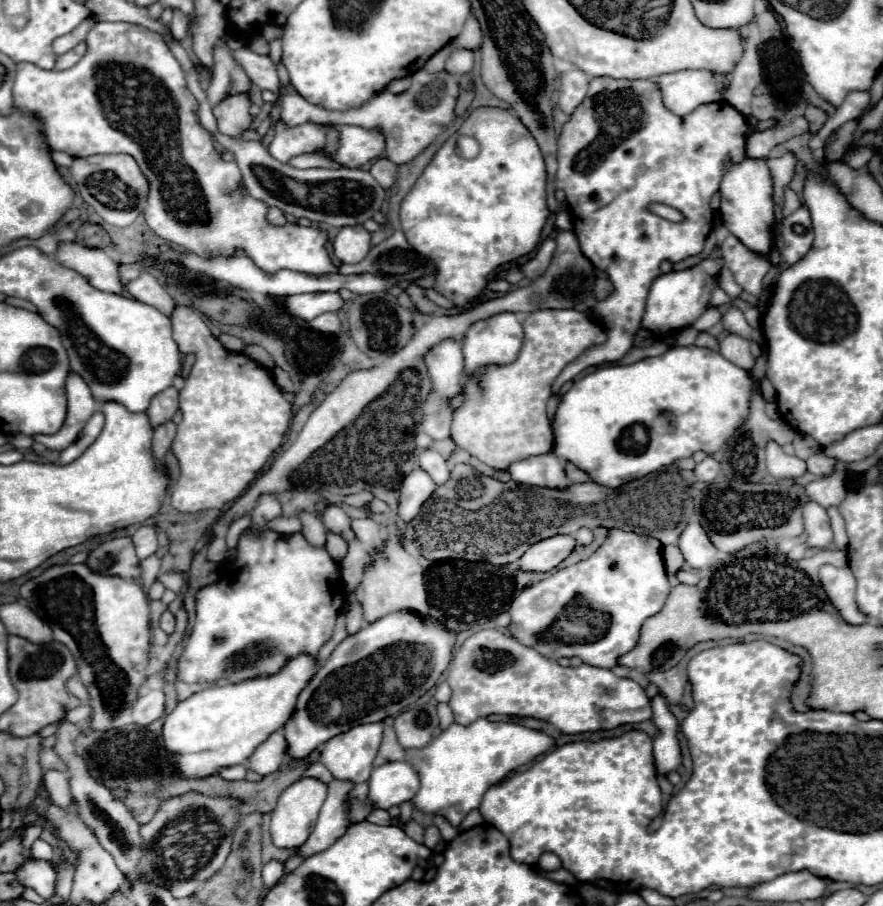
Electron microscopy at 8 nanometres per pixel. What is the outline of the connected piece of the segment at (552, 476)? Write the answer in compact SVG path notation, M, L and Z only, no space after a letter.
M554 453L536 455L532 459L512 463L512 467L508 467L508 473L512 475L514 481L524 481L526 485L536 485L536 487L564 489L570 485L562 469L562 461Z

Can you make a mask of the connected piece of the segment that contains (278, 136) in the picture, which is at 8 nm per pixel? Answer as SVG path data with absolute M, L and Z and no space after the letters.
M278 121L274 125L274 139L270 141L268 151L280 163L288 163L290 159L304 153L324 153L328 131L330 127L310 123L310 121L296 127Z

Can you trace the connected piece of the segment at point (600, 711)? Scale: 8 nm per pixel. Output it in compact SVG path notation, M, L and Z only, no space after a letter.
M486 629L478 631L464 641L464 645L456 651L448 665L448 685L452 687L452 697L448 701L454 711L454 721L458 725L470 725L480 717L488 717L492 713L500 715L516 715L516 717L534 717L564 735L578 733L598 733L616 729L620 725L636 725L652 717L652 707L646 691L632 679L616 677L610 669L594 667L582 663L580 667L560 667L556 661L546 659L536 649L518 643L514 637L498 631Z

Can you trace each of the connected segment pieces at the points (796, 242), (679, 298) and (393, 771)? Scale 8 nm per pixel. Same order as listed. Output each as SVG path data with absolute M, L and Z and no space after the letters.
M804 205L800 209L796 209L790 217L784 219L784 223L782 223L782 241L784 241L782 257L788 265L796 265L812 249L814 231L812 231L810 213Z
M706 257L702 259L702 263L690 269L660 275L650 287L646 311L642 317L642 329L650 331L652 335L665 337L668 332L672 333L694 325L694 321L710 307L710 297L712 297L712 291L718 287L718 277L722 267L724 267L724 261L720 257Z
M408 761L376 767L370 777L370 801L380 809L412 801L420 789L420 775Z

